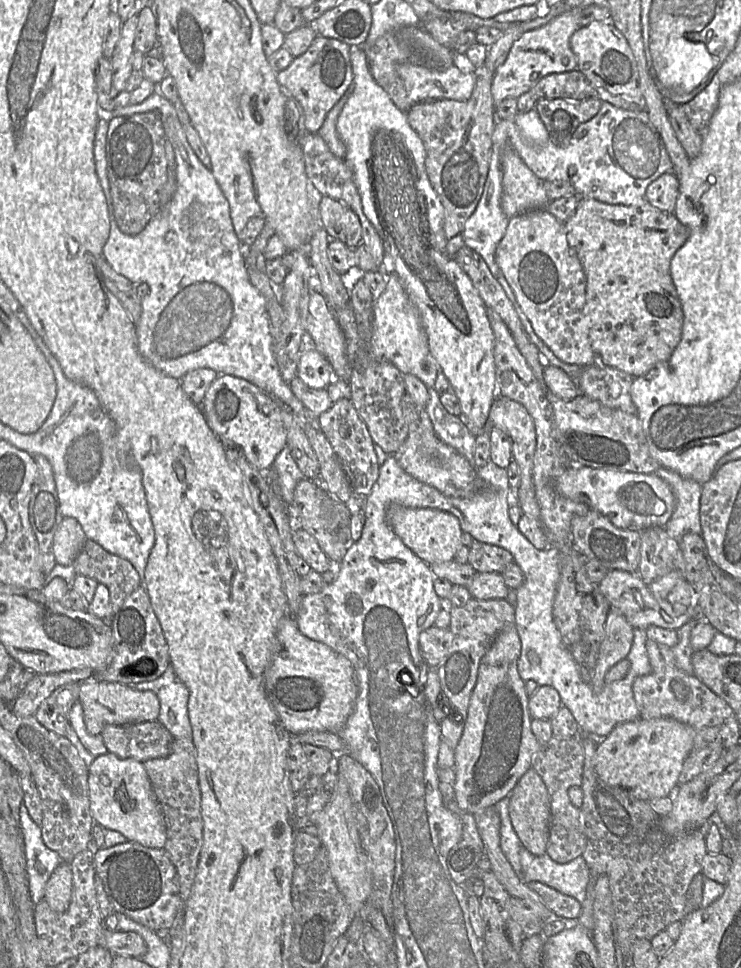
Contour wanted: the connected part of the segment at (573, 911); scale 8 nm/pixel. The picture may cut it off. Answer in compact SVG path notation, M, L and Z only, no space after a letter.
M533 881L526 884L557 917L573 920L577 920L579 917L581 903L575 898L565 895L540 882Z

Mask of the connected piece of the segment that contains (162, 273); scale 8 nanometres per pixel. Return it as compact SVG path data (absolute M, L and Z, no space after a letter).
M152 93L146 100L139 104L128 105L125 107L118 107L112 111L100 111L99 117L110 121L115 116L132 115L134 113L143 113L152 110L158 110L161 115L161 121L167 137L167 140L172 144L175 156L174 173L176 178L176 189L169 204L160 210L150 222L143 228L143 230L135 235L127 235L121 232L118 228L114 215L109 215L110 219L110 232L106 243L103 246L102 254L111 267L122 276L129 279L134 284L146 283L149 286L149 293L141 298L142 312L139 320L135 323L138 350L141 356L155 368L165 373L168 376L181 380L188 372L199 368L210 368L215 370L219 375L230 374L237 377L244 378L275 398L285 402L289 409L293 411L294 415L299 417L315 417L310 410L295 396L280 373L278 363L273 353L273 337L271 335L269 317L267 312L266 300L263 295L251 284L247 272L247 265L242 255L241 242L236 236L235 230L232 225L229 203L220 189L215 177L210 169L208 169L198 158L190 146L184 126L181 123L175 107L164 95Z

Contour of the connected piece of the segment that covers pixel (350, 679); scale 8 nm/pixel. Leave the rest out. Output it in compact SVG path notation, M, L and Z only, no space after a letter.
M286 615L279 623L272 645L271 658L264 672L265 694L284 728L290 734L306 731L338 733L346 724L357 699L358 686L350 661L330 647L305 637L295 619Z

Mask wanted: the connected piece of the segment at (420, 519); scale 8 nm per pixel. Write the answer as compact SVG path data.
M396 505L389 509L388 520L403 543L428 565L454 560L462 544L463 531L460 522L456 516L447 511Z

